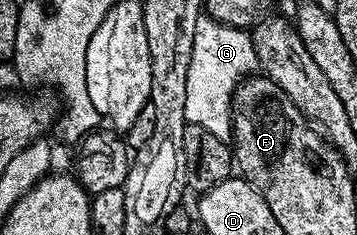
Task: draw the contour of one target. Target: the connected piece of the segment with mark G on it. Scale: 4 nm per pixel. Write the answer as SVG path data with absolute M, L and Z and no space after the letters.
M203 16L196 23L196 43L192 43L192 63L188 63L188 91L184 98L184 115L192 125L212 131L221 141L232 137L230 114L234 90L239 81L251 76L259 68L253 36L245 28L222 25Z

